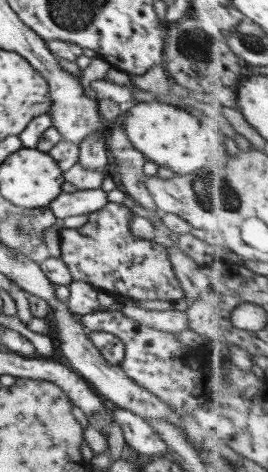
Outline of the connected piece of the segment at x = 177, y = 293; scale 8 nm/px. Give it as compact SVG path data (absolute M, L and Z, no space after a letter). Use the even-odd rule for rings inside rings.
M108 202L105 208L89 215L88 222L81 228L59 230L60 257L67 265L72 280L87 282L97 290L105 291L107 294L116 292L134 301L168 300L182 306L185 293L175 276L175 270L169 260L168 248L159 246L153 240L140 240L133 237L129 222L134 216L131 209L123 203Z

